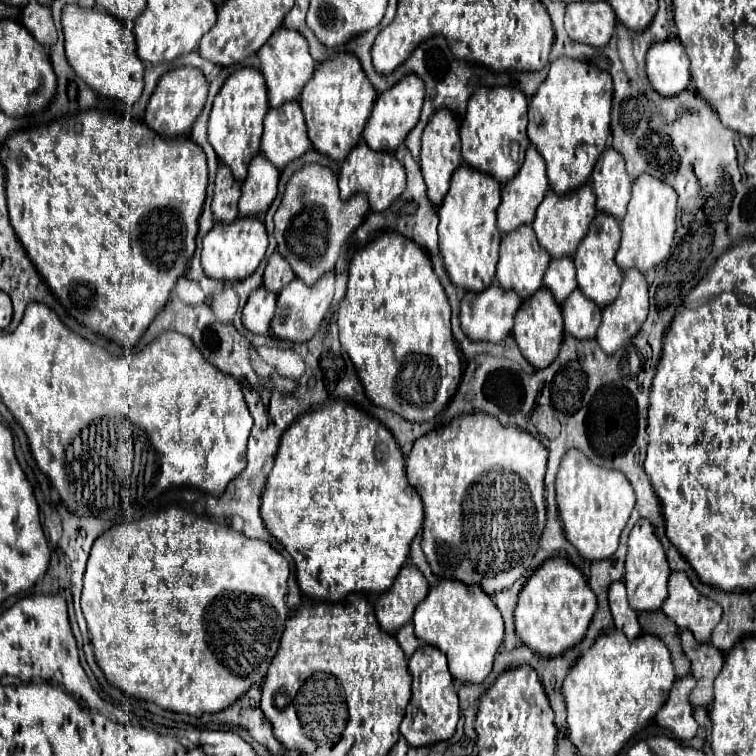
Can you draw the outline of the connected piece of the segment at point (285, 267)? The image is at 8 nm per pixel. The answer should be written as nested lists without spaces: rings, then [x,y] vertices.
[[[274,252],[264,270],[264,286],[268,290],[272,290],[274,294],[278,294],[282,290],[282,286],[286,286],[292,278],[294,278],[294,272],[292,272],[290,264],[278,252]]]

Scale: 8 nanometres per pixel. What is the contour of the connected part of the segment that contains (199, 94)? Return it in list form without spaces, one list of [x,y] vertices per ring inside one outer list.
[[[182,66],[182,68],[170,70],[160,78],[154,94],[150,96],[144,120],[152,130],[156,130],[156,134],[164,134],[164,136],[188,134],[192,128],[192,122],[200,116],[200,110],[204,108],[206,96],[208,96],[208,80],[198,68]]]

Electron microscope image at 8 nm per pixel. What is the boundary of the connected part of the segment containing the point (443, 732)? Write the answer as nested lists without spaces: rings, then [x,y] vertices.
[[[424,644],[412,654],[412,658],[408,660],[408,668],[412,674],[412,698],[400,724],[400,734],[414,748],[452,738],[460,718],[460,710],[458,710],[458,696],[454,692],[454,680],[448,672],[444,654],[436,646]]]

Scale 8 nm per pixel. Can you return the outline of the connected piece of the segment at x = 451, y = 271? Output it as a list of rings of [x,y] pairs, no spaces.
[[[462,164],[450,182],[450,190],[438,210],[440,224],[440,254],[450,280],[472,292],[484,290],[494,282],[500,230],[496,228],[496,208],[500,204],[500,182],[490,174],[484,174],[468,164]]]

